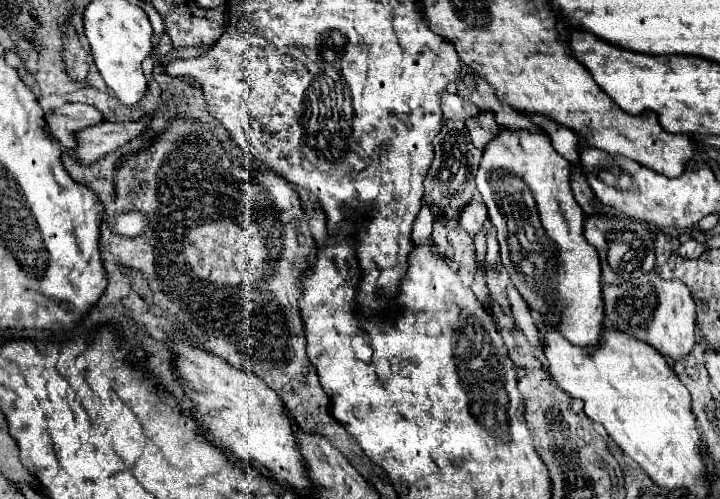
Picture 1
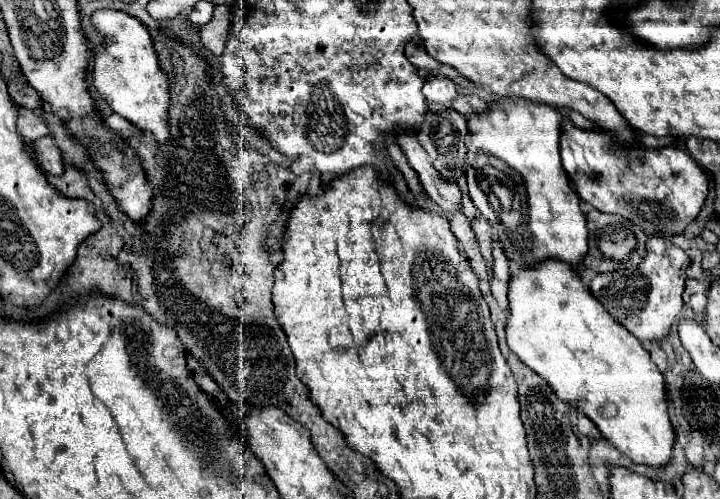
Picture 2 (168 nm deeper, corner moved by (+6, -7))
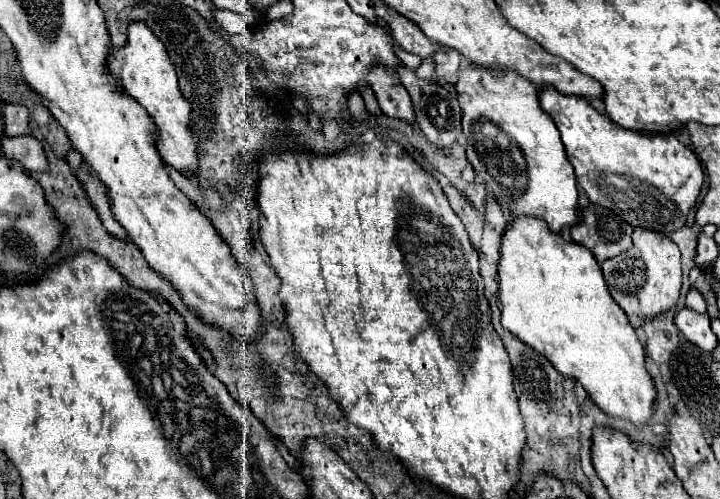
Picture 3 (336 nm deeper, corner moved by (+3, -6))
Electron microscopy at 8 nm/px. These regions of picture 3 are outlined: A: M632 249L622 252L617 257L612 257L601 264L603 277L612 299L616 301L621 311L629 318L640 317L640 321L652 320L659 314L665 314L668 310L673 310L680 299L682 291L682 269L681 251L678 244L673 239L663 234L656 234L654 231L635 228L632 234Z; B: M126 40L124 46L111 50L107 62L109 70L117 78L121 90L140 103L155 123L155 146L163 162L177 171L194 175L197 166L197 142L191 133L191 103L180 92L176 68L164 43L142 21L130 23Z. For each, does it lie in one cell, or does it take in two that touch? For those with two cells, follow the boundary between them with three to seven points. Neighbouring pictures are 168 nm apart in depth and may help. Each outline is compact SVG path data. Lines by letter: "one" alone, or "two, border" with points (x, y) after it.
A: one
B: one

